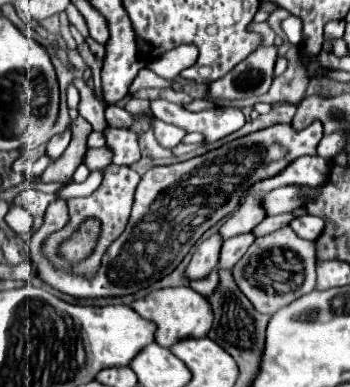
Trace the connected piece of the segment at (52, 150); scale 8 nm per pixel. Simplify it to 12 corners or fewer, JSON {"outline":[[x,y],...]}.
{"outline":[[72,131],[54,135],[48,141],[46,155],[52,159],[66,151]]}

